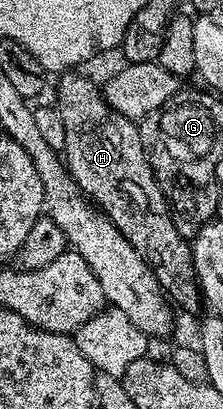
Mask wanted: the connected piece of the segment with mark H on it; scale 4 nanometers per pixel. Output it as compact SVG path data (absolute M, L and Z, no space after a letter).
M68 70L58 77L59 89L55 92L54 103L61 114L61 122L65 126L65 146L62 155L68 172L79 187L80 193L103 215L110 218L113 226L121 230L121 234L145 258L145 262L153 270L157 282L163 287L170 303L176 309L184 308L187 312L195 312L201 308L199 282L195 277L195 263L191 257L191 246L188 237L177 230L175 218L163 196L161 186L149 166L149 158L143 149L141 134L136 121L125 118L125 114L117 114L103 99L100 85L81 77L75 70Z

